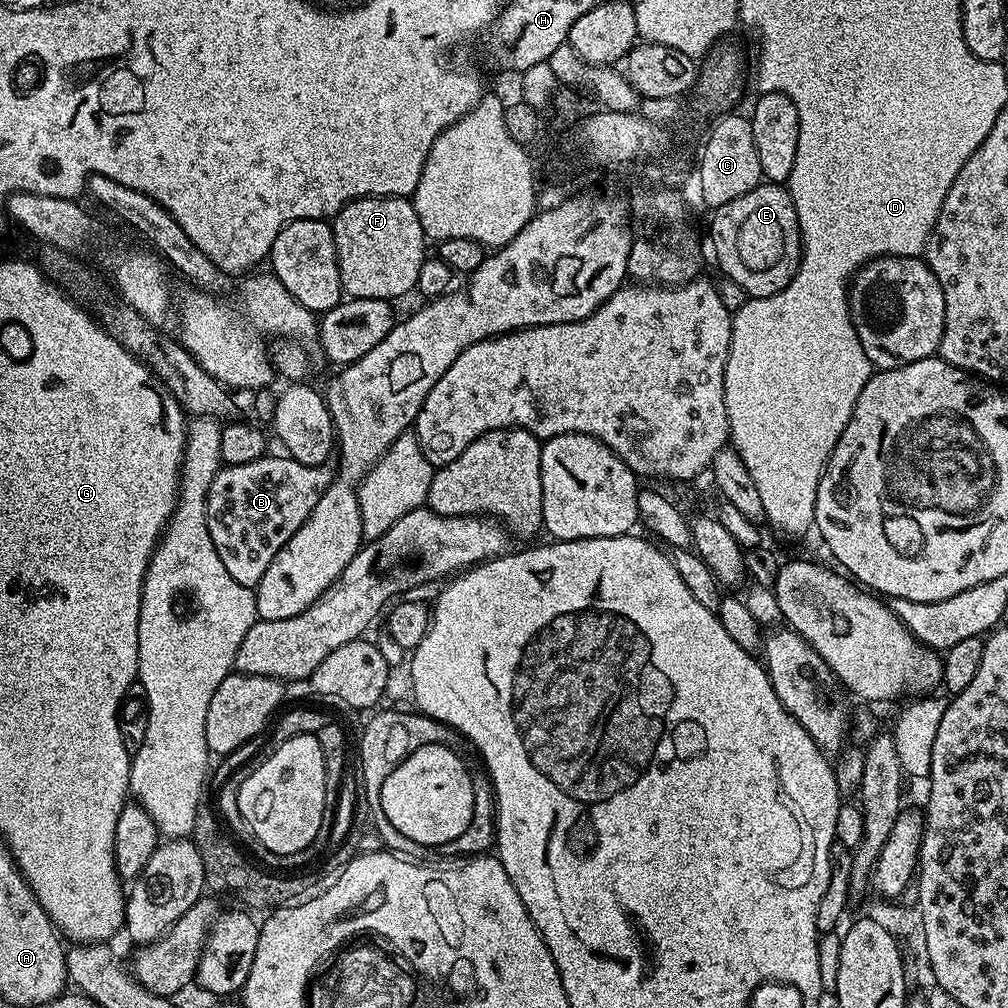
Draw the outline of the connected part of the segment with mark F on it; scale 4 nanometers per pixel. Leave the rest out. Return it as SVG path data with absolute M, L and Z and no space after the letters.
M364 196L361 200L351 200L341 212L336 213L331 225L338 254L338 270L349 297L392 302L395 296L404 296L416 288L418 270L422 270L422 262L426 258L426 237L411 199L403 196Z

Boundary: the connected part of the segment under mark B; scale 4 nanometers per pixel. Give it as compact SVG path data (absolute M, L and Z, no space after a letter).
M265 458L242 466L224 464L214 482L210 482L206 498L206 526L218 558L222 558L236 581L253 590L262 582L262 574L266 574L270 562L274 562L274 554L310 518L334 475L331 463L306 466L291 458L283 459Z

